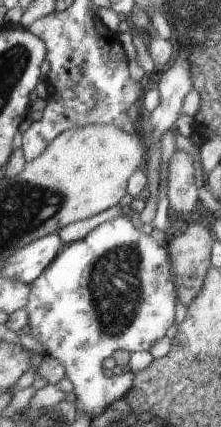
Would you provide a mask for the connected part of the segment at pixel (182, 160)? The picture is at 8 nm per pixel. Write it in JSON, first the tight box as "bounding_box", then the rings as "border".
{"bounding_box":[166,149,198,218],"border":[[[174,149],[167,165],[166,195],[171,216],[183,218],[181,214],[190,214],[198,201],[198,189],[194,183],[193,157]]]}

